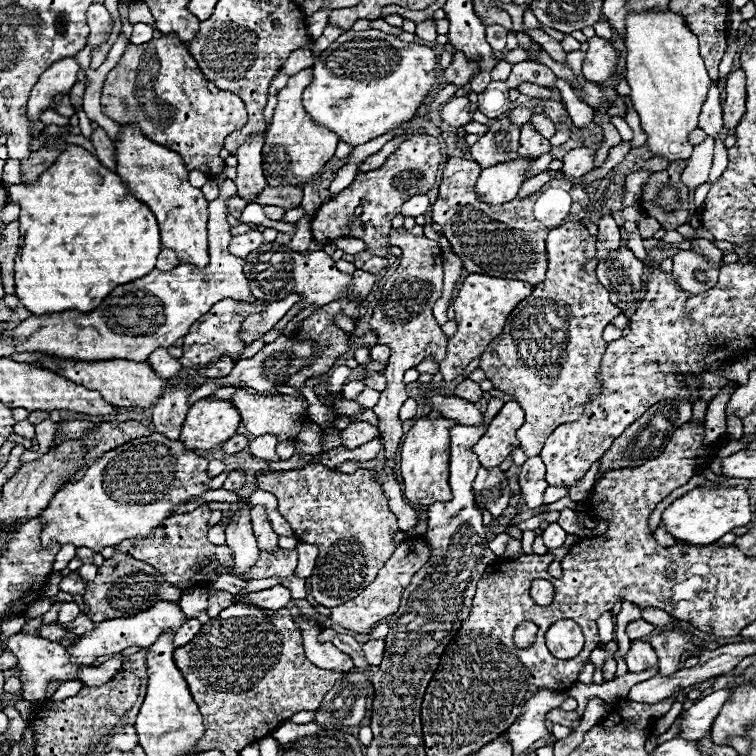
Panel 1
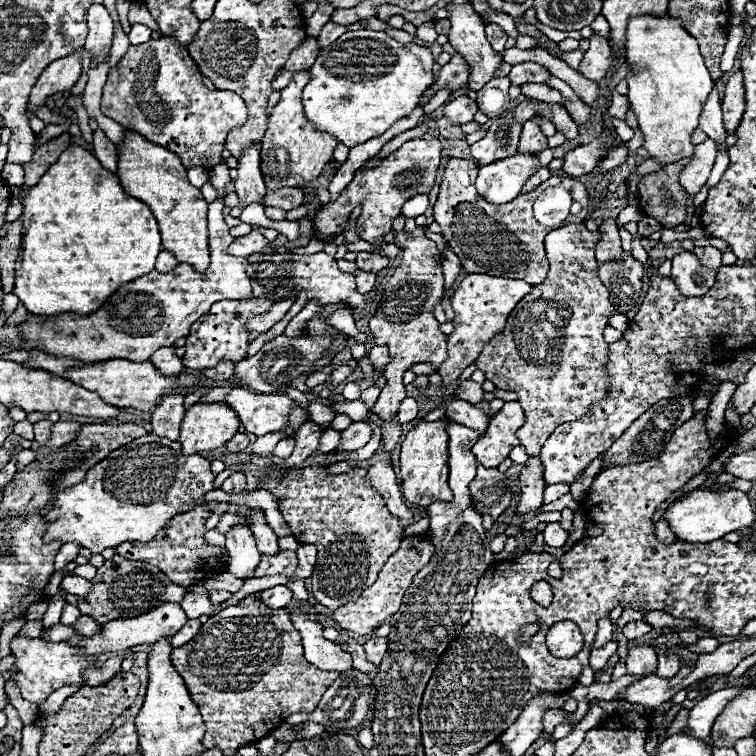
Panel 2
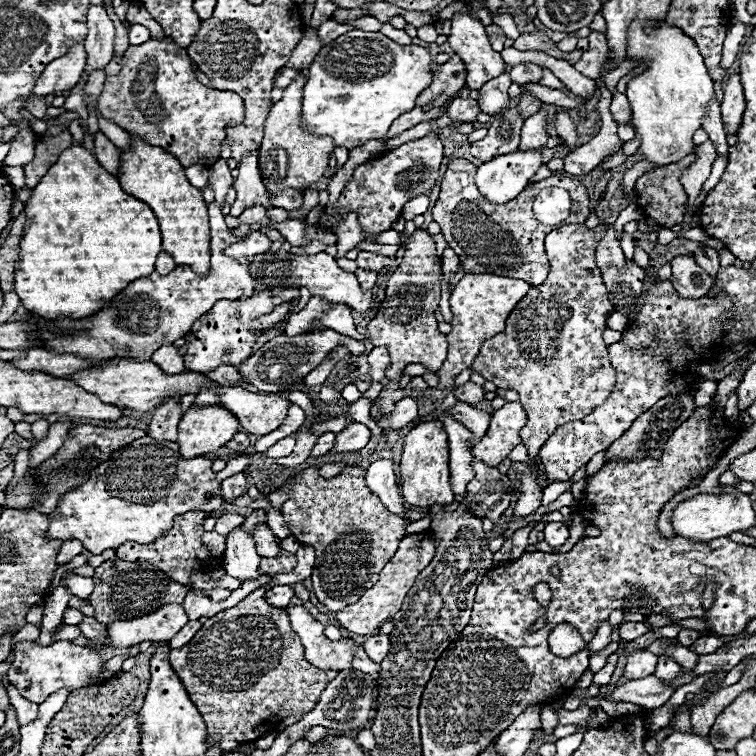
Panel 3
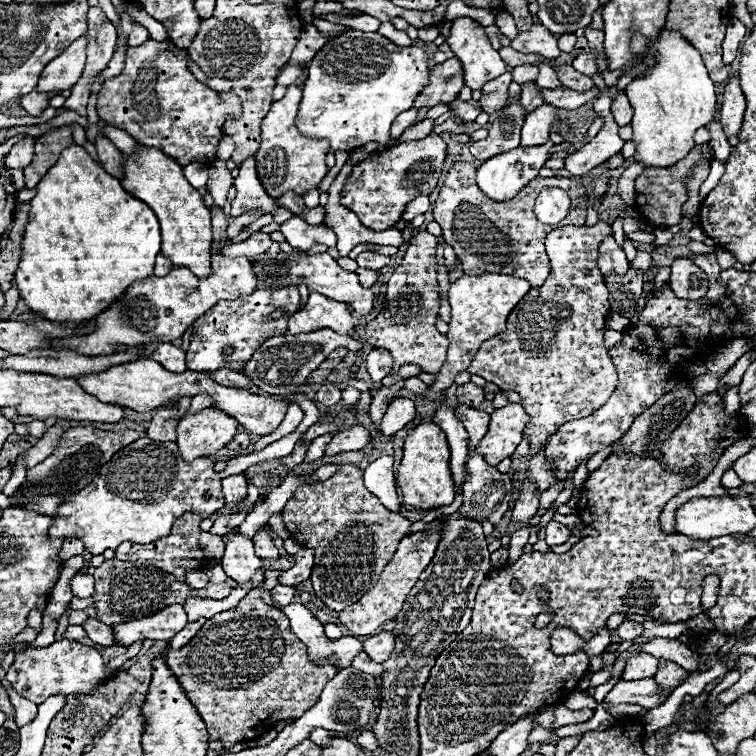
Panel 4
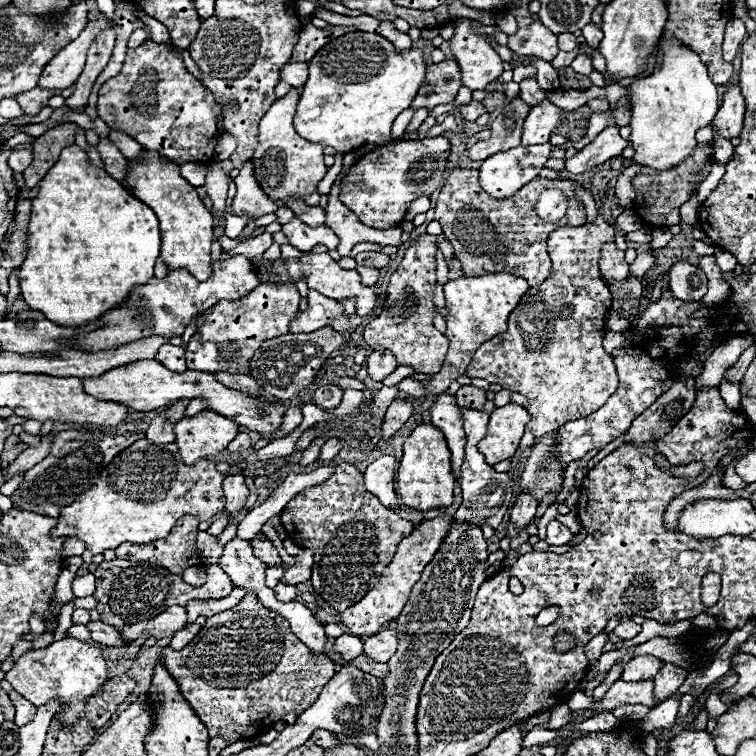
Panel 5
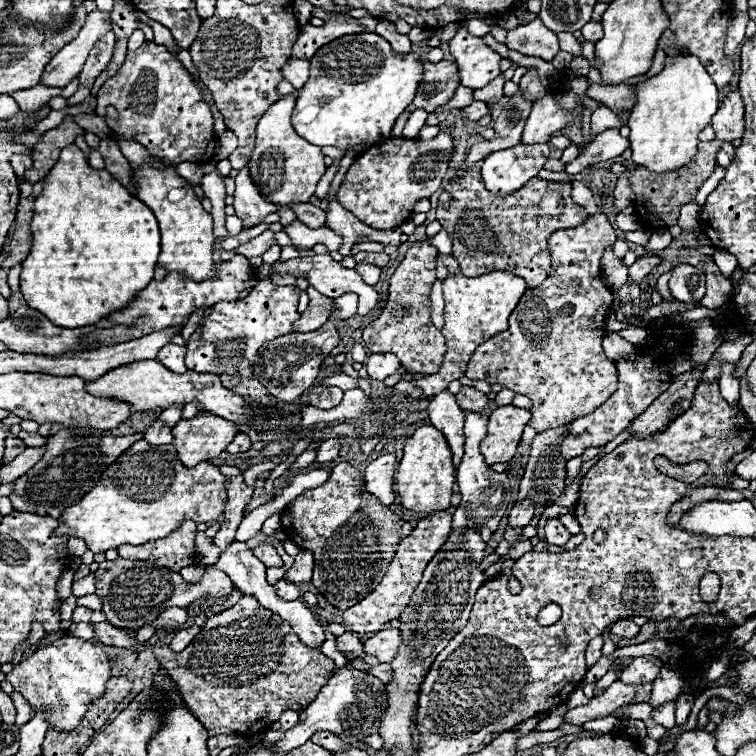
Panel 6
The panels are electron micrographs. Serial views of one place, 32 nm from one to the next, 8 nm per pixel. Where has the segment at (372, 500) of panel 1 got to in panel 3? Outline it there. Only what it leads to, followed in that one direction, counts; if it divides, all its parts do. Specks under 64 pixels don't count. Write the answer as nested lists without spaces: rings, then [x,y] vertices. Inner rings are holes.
[[[346,466],[346,470],[332,478],[322,478],[318,468],[306,468],[292,476],[292,486],[288,492],[288,500],[280,506],[284,520],[296,540],[300,544],[308,544],[316,548],[316,566],[312,572],[314,596],[332,612],[338,612],[346,604],[354,604],[366,588],[376,584],[380,570],[394,556],[400,540],[406,536],[408,522],[400,516],[388,512],[382,500],[368,490],[364,480],[364,470],[358,466]]]

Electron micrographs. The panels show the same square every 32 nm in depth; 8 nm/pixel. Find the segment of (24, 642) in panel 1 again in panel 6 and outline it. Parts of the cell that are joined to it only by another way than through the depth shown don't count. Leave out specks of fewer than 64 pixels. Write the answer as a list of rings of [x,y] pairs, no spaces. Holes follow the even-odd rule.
[[[60,638],[46,648],[32,652],[28,658],[22,658],[12,672],[6,674],[6,680],[20,692],[32,708],[42,710],[46,706],[56,706],[50,714],[50,728],[58,732],[70,732],[84,718],[88,704],[94,698],[104,694],[104,686],[110,678],[110,660],[104,650],[92,642],[80,638]]]

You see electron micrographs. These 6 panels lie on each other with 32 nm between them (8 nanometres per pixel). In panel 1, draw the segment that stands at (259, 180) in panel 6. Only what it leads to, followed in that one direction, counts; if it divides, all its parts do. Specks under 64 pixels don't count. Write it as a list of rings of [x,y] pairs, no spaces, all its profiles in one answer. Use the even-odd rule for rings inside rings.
[[[302,70],[294,74],[288,84],[278,94],[278,106],[274,110],[274,118],[270,130],[266,132],[264,142],[264,176],[270,186],[298,186],[308,184],[312,176],[320,174],[324,164],[334,156],[338,136],[328,128],[320,128],[302,106],[302,94],[312,84],[312,70]]]

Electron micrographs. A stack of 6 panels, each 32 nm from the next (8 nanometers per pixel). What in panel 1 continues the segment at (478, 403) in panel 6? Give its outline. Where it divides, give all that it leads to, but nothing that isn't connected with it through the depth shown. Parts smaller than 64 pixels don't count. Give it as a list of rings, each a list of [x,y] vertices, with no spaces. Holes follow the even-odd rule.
[[[470,378],[462,380],[462,382],[456,386],[454,394],[464,398],[464,400],[472,400],[472,403],[476,403],[482,398],[482,390],[480,390],[478,382],[472,382]]]

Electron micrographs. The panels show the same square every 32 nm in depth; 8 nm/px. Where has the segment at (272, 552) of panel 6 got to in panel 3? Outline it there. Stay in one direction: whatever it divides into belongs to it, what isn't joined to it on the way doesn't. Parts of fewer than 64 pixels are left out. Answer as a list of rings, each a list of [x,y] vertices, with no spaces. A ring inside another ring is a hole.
[[[256,524],[254,542],[256,542],[256,550],[260,556],[278,556],[280,554],[280,546],[276,544],[276,536],[266,524]]]

